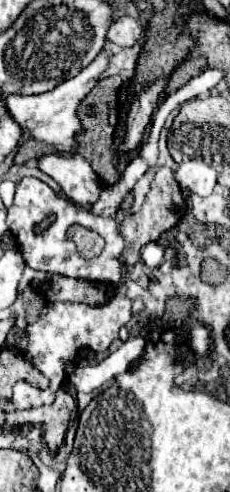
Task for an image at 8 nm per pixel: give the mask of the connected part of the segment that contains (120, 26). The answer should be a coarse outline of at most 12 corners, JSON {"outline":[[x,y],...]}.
{"outline":[[131,16],[113,18],[107,38],[119,46],[141,40],[141,26]]}

